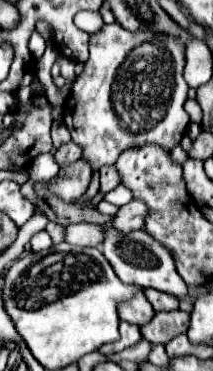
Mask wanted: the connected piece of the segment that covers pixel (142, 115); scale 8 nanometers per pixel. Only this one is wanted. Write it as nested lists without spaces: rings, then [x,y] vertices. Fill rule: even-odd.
[[[105,24],[99,32],[89,36],[89,60],[77,76],[71,96],[65,102],[63,122],[71,132],[73,142],[83,150],[81,156],[89,162],[93,172],[111,166],[123,150],[139,148],[143,144],[157,144],[171,152],[189,126],[189,114],[183,110],[187,100],[187,82],[183,80],[185,46],[171,34],[153,30],[125,30],[123,26]],[[119,94],[139,94],[127,98],[127,110],[143,128],[139,134],[123,130],[115,110]]]

